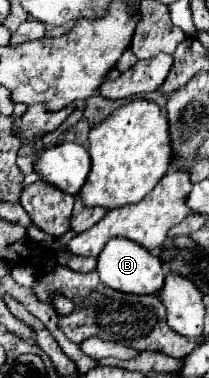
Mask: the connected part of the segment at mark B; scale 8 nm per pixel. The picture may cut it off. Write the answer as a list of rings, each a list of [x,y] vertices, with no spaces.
[[[111,239],[105,245],[105,249],[97,257],[97,271],[107,287],[131,295],[157,295],[165,281],[165,271],[159,257],[151,255],[147,249],[127,239]]]

